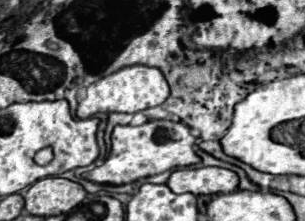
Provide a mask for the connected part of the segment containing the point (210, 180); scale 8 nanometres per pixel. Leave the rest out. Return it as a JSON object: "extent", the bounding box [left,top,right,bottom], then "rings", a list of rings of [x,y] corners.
{"extent":[168,168,238,194],"rings":[[[178,168],[170,174],[168,186],[172,192],[182,194],[220,194],[238,188],[238,174],[226,168]]]}

